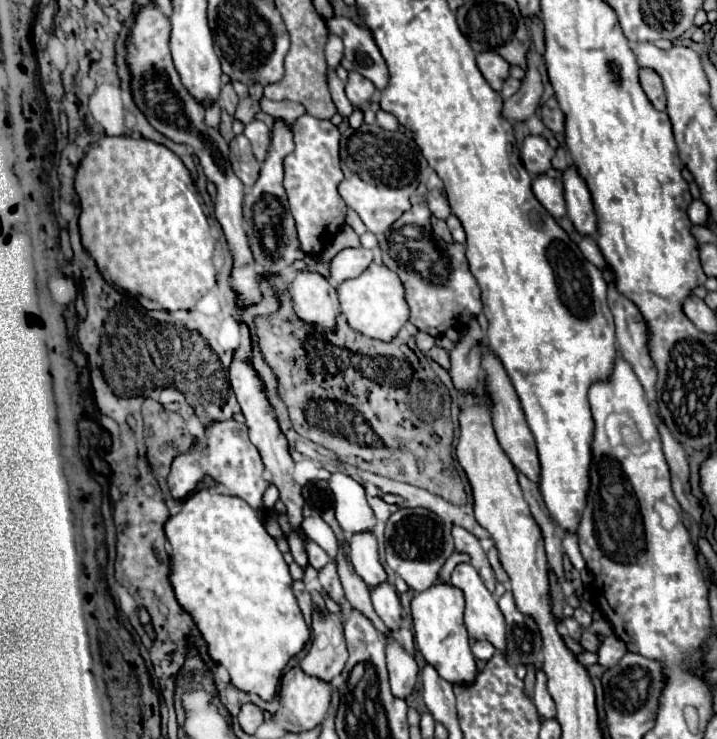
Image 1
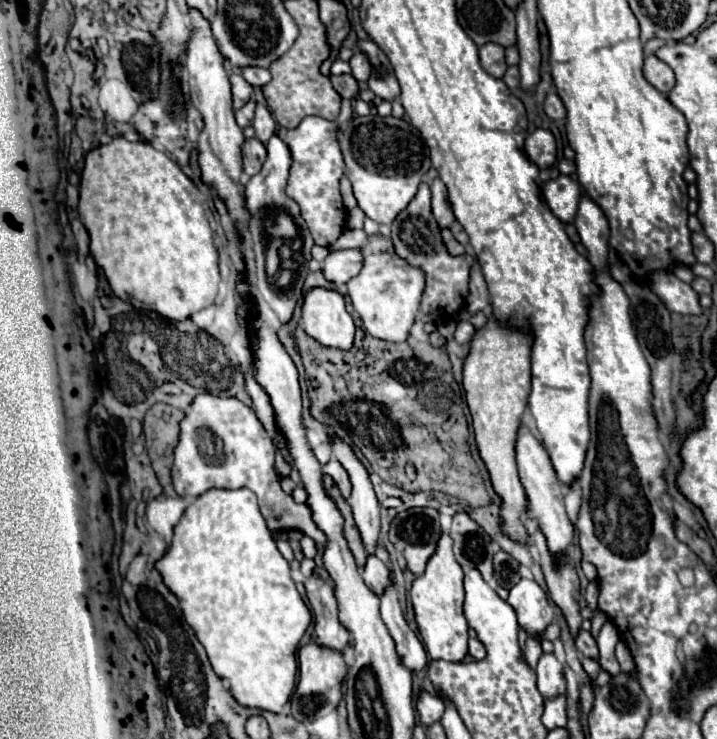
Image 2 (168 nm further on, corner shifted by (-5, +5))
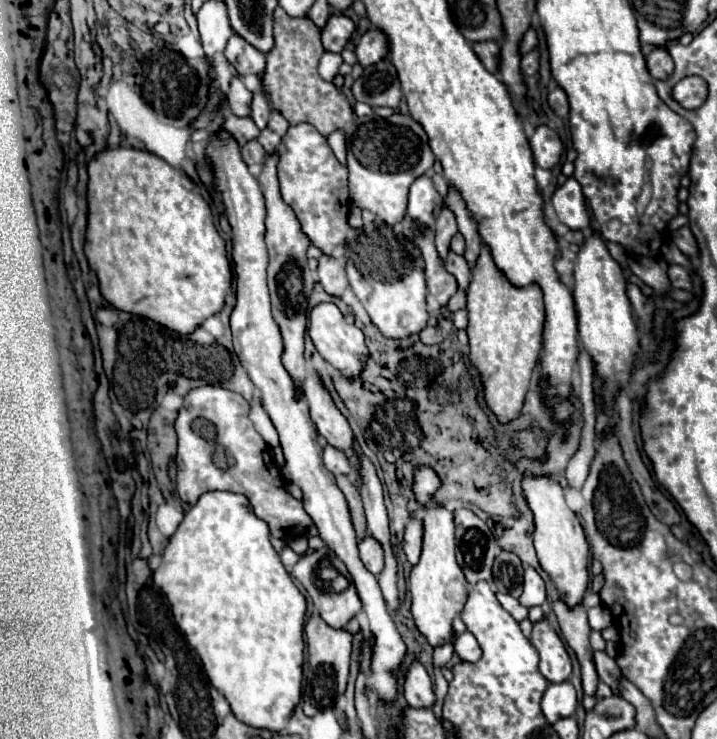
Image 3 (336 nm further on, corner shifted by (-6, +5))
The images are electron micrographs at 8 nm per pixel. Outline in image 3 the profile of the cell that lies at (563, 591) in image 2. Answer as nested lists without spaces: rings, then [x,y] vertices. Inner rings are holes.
[[[557,598],[553,602],[553,610],[557,614],[561,632],[567,640],[567,644],[573,648],[573,652],[579,658],[581,664],[581,676],[583,676],[583,690],[585,694],[595,694],[597,688],[597,672],[595,672],[595,664],[593,664],[593,650],[589,644],[589,622],[587,622],[587,614],[583,604],[579,606],[567,606],[561,598]]]

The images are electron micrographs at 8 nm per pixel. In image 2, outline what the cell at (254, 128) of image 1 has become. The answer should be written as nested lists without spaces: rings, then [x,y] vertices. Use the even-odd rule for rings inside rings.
[[[258,104],[256,106],[256,114],[254,114],[254,122],[252,122],[254,130],[256,130],[256,138],[260,142],[266,142],[274,132],[276,132],[276,122],[268,110],[268,106]]]

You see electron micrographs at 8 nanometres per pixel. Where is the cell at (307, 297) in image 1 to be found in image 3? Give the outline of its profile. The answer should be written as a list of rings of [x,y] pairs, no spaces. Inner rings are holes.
[[[321,302],[309,312],[309,328],[307,328],[317,352],[343,376],[357,376],[369,356],[363,332],[353,326],[353,322],[343,316],[343,312],[333,302]]]

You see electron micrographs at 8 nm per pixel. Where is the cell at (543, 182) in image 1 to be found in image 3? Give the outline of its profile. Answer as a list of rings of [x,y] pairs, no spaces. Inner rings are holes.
[[[573,176],[567,178],[567,182],[555,190],[551,202],[561,224],[571,230],[589,228],[589,212],[585,206],[581,184]]]

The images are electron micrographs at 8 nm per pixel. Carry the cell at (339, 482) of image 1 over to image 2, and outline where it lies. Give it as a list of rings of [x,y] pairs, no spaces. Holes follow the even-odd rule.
[[[332,458],[332,460],[328,460],[328,464],[324,466],[324,472],[334,478],[334,482],[338,484],[338,488],[342,490],[342,496],[348,498],[348,496],[350,496],[350,478],[348,478],[346,470],[342,468],[342,464],[340,464],[336,458]]]

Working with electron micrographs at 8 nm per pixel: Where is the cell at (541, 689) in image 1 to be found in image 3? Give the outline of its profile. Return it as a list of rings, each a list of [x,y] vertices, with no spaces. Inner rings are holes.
[[[541,620],[533,626],[531,644],[539,652],[539,672],[547,678],[547,682],[565,682],[571,676],[571,660],[565,650],[565,644],[559,640],[555,630],[547,620]]]

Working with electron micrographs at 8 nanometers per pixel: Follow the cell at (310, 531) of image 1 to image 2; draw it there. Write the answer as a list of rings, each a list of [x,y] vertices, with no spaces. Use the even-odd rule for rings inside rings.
[[[198,394],[194,402],[190,404],[184,420],[180,422],[180,442],[174,448],[174,468],[172,468],[172,482],[174,490],[182,498],[196,498],[204,494],[210,488],[248,488],[256,494],[260,512],[266,518],[266,524],[272,532],[288,532],[288,530],[300,530],[302,534],[310,536],[314,542],[322,544],[326,538],[322,538],[322,532],[314,526],[310,518],[310,510],[306,504],[296,504],[292,496],[288,496],[280,488],[280,476],[274,468],[274,444],[270,434],[264,430],[262,422],[258,420],[254,408],[242,404],[236,398],[220,398],[212,394]]]

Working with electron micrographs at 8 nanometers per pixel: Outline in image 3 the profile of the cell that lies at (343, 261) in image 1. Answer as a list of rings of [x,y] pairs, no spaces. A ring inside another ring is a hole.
[[[321,256],[319,258],[319,282],[325,288],[325,292],[333,296],[341,296],[347,288],[347,278],[345,278],[345,266],[341,260],[331,258],[331,256]]]

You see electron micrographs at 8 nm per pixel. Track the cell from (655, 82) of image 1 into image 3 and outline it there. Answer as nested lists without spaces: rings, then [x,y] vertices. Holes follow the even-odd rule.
[[[657,48],[647,56],[647,70],[655,80],[667,80],[673,74],[673,60],[667,50]]]

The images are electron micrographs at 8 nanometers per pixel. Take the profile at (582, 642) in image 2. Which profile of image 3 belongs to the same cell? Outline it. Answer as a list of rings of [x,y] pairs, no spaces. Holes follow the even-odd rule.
[[[595,652],[595,668],[597,668],[599,680],[605,682],[607,686],[611,686],[611,690],[615,694],[619,694],[617,680],[621,678],[621,670],[619,670],[617,662],[613,658],[609,658],[605,652]]]

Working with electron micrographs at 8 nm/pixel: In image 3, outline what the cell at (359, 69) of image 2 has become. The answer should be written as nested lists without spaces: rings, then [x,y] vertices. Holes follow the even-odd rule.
[[[369,30],[367,34],[363,34],[361,42],[355,48],[357,54],[357,62],[367,68],[375,62],[379,62],[383,56],[387,56],[387,38],[383,32],[379,30]]]

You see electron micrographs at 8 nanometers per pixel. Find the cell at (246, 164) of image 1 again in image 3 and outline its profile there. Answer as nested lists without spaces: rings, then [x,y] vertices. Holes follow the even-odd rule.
[[[249,140],[249,142],[241,148],[241,154],[243,154],[243,162],[245,162],[247,166],[263,164],[263,160],[265,160],[265,150],[263,150],[263,146],[261,146],[257,140]]]

